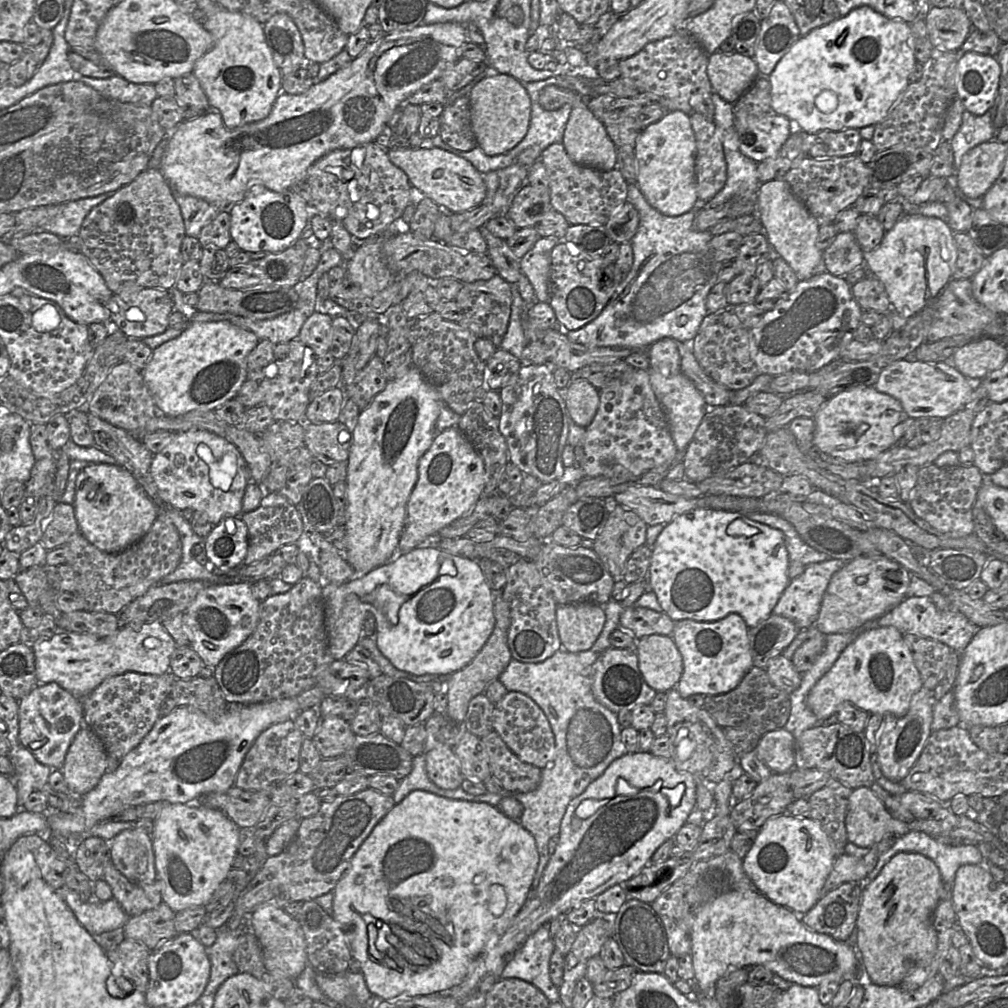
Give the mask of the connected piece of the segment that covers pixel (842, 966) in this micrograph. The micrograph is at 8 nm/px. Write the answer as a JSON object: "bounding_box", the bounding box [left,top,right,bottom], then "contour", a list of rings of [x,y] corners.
{"bounding_box":[690,890,857,996],"contour":[[[734,890],[727,893],[724,893],[715,899],[709,901],[704,906],[698,909],[698,913],[696,914],[695,921],[692,928],[691,933],[691,952],[690,955],[692,957],[692,964],[694,969],[694,980],[697,982],[698,991],[701,993],[704,993],[706,996],[714,996],[715,995],[715,987],[717,981],[723,977],[726,973],[728,973],[730,970],[735,970],[742,967],[753,967],[757,965],[762,965],[765,968],[769,969],[774,973],[774,975],[778,975],[784,980],[792,983],[792,984],[798,984],[801,986],[806,987],[818,987],[821,984],[826,984],[829,982],[839,982],[841,983],[843,980],[848,978],[854,978],[854,972],[857,968],[857,953],[855,951],[855,948],[852,947],[847,942],[840,942],[832,937],[815,932],[802,922],[802,916],[804,914],[795,914],[790,909],[776,905],[774,902],[769,900],[767,897],[765,897],[762,893],[759,891],[752,891],[752,890]]]}

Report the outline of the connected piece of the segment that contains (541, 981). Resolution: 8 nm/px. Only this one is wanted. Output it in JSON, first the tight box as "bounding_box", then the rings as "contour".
{"bounding_box":[501,924,560,1002],"contour":[[[547,924],[539,927],[526,942],[515,952],[513,958],[505,966],[501,973],[501,979],[518,978],[538,988],[549,1002],[560,1001],[559,988],[551,981],[549,974],[550,958],[555,950],[550,928]]]}

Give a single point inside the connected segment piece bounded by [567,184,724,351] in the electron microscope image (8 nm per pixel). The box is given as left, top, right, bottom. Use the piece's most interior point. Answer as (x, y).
(664, 295)

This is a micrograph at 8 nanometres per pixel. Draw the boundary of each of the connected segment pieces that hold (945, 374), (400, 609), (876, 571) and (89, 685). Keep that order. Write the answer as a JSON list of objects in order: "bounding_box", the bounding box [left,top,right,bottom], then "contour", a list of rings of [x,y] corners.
[{"bounding_box":[874,359,973,418],"contour":[[[900,359],[886,366],[880,373],[874,387],[882,393],[898,399],[908,417],[946,418],[971,400],[973,383],[955,366],[946,362],[907,361]]]},{"bounding_box":[322,547,495,675],"contour":[[[416,547],[402,554],[395,551],[388,563],[381,565],[361,578],[353,579],[342,584],[328,583],[322,587],[324,601],[325,629],[327,633],[328,650],[335,660],[345,659],[346,655],[358,644],[360,634],[364,630],[364,620],[367,614],[372,613],[377,622],[377,646],[383,655],[399,670],[413,675],[453,674],[466,667],[480,652],[495,627],[494,596],[486,578],[477,562],[465,557],[450,554],[434,547]]]},{"bounding_box":[815,555,910,635],"contour":[[[884,555],[846,562],[828,585],[815,627],[825,635],[847,633],[869,620],[881,617],[906,599],[910,579],[909,571]]]},{"bounding_box":[29,621,177,698],"contour":[[[158,621],[124,624],[115,633],[102,638],[59,630],[52,637],[40,637],[29,645],[35,655],[35,672],[39,684],[56,682],[76,698],[86,698],[106,678],[125,672],[151,675],[166,673],[177,647],[174,639]]]}]

